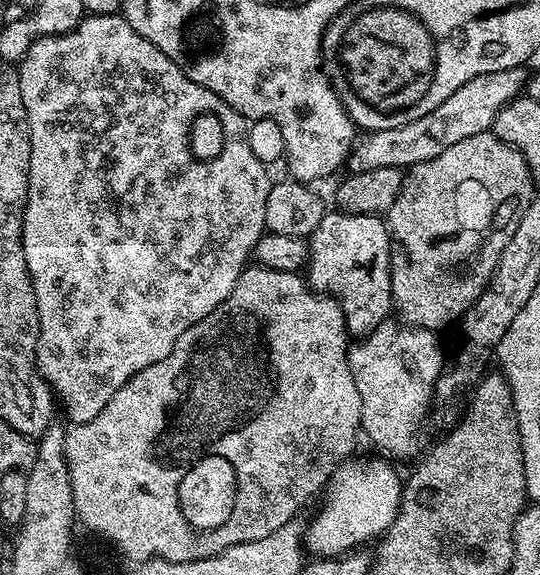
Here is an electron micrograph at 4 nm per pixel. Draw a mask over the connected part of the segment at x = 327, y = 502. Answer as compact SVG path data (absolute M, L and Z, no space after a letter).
M351 457L349 460L337 466L330 481L326 483L326 489L321 495L320 503L322 507L314 514L310 526L304 530L304 546L307 551L310 550L319 559L336 558L345 556L361 547L362 542L373 543L381 539L382 535L390 529L390 525L396 520L398 515L398 506L402 503L402 491L404 489L403 479L398 479L398 474L389 466L389 461L382 461L378 458L358 458Z

